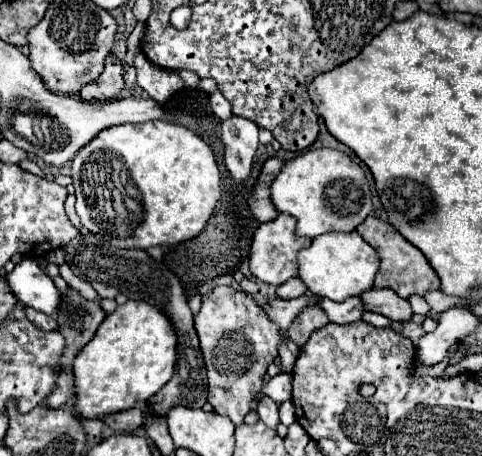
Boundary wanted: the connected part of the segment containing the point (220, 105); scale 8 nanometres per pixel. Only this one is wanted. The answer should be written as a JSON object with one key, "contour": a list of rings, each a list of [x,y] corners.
{"contour":[[[214,92],[210,96],[210,106],[212,106],[212,112],[220,118],[220,120],[226,120],[232,116],[232,108],[230,108],[230,102],[220,94],[220,92]]]}

